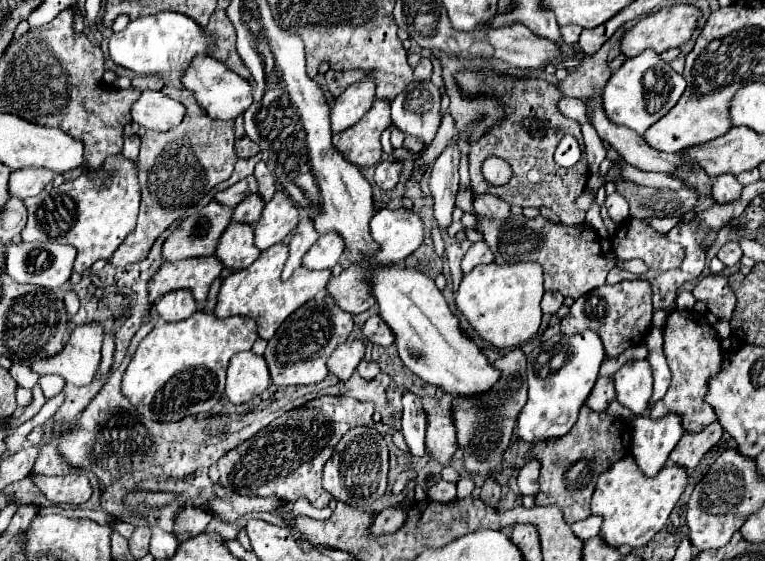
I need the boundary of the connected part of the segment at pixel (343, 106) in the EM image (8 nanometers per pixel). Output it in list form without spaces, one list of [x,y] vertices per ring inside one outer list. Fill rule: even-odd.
[[[371,75],[345,89],[331,107],[333,135],[345,131],[355,121],[359,121],[371,109],[373,101],[375,101],[375,81],[371,79]]]

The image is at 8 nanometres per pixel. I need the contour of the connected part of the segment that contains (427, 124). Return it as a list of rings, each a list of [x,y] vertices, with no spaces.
[[[431,79],[411,81],[391,103],[393,125],[407,135],[425,139],[425,145],[429,145],[441,123],[439,103],[439,89]]]

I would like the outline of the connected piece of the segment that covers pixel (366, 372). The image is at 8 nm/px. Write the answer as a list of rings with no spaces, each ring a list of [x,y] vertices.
[[[359,363],[359,367],[357,367],[357,373],[363,377],[363,379],[367,379],[367,381],[371,381],[371,379],[375,379],[375,375],[379,373],[379,365],[377,363]]]

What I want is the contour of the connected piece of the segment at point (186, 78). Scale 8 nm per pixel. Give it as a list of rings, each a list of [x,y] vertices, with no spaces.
[[[195,55],[191,59],[191,65],[187,67],[187,71],[181,75],[181,83],[183,83],[185,89],[195,93],[197,103],[205,109],[205,113],[211,119],[221,119],[221,121],[237,119],[253,103],[253,99],[251,99],[253,87],[249,85],[249,81],[241,79],[225,63],[221,63],[221,61],[217,61],[217,59],[209,57],[209,55]]]

